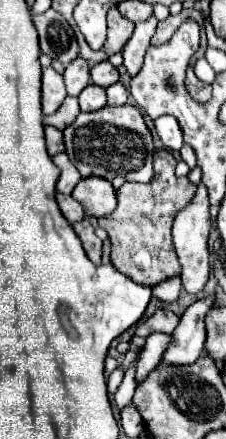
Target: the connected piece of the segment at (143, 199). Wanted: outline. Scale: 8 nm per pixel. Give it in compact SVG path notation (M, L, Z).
M167 149L155 151L153 179L149 183L123 183L117 191L117 209L99 219L99 227L109 233L113 245L113 267L131 277L135 283L149 287L181 273L177 253L171 245L171 221L175 213L187 205L187 201L191 201L191 195L195 195L197 187L187 177L177 177L175 165L177 161Z

